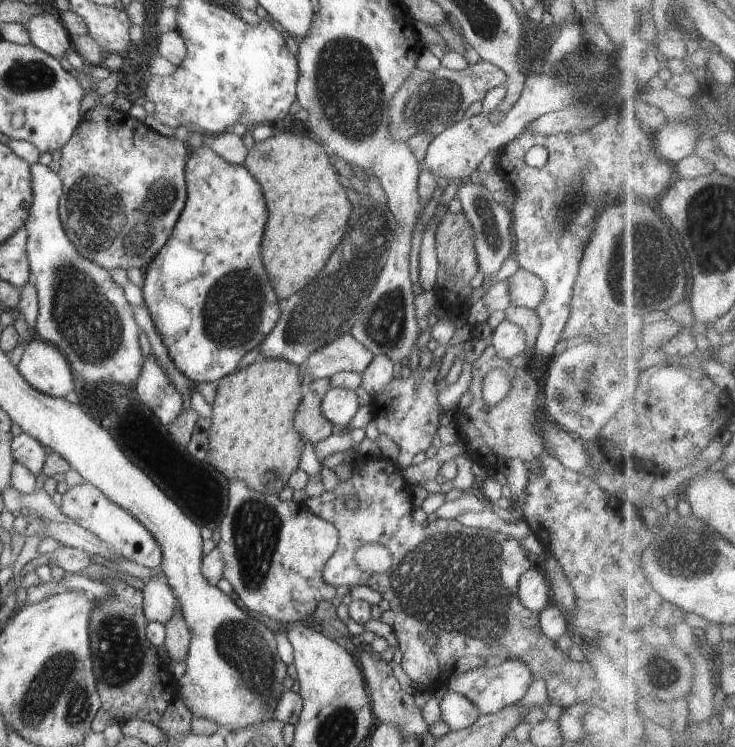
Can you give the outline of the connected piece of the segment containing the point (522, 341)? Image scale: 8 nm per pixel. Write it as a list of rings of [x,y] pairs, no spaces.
[[[504,320],[496,327],[491,337],[491,346],[498,357],[509,360],[522,354],[528,348],[525,331],[520,326]]]

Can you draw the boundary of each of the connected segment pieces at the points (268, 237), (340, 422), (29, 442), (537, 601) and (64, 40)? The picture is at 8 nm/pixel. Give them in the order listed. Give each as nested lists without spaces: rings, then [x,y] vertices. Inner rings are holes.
[[[280,132],[264,142],[255,142],[252,150],[247,152],[243,166],[260,184],[268,210],[268,224],[262,240],[262,260],[276,295],[282,302],[316,278],[349,228],[352,204],[346,195],[347,188],[340,184],[340,175],[330,158],[323,145],[308,132]]]
[[[332,387],[321,400],[321,414],[324,414],[336,429],[344,428],[352,421],[360,406],[357,392]]]
[[[22,432],[14,437],[11,443],[12,455],[15,463],[22,464],[34,475],[43,470],[46,461],[44,446],[38,441]]]
[[[534,564],[520,576],[517,596],[527,610],[538,614],[552,604],[551,585],[539,565]]]
[[[46,11],[30,18],[23,25],[31,45],[61,60],[65,57],[66,50],[72,48],[73,37],[66,31],[59,18],[57,12]]]

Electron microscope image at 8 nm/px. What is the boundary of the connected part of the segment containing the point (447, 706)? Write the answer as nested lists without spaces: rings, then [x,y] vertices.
[[[448,691],[439,703],[441,720],[450,727],[450,731],[458,731],[470,727],[480,716],[480,710],[466,696]]]

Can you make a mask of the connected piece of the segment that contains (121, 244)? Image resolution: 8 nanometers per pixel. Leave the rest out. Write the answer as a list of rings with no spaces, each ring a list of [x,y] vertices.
[[[104,87],[93,92],[93,97],[96,100],[94,108],[83,113],[80,125],[76,128],[74,135],[62,148],[62,158],[59,161],[60,170],[58,170],[57,174],[63,183],[64,193],[59,201],[59,218],[68,239],[83,258],[94,262],[97,266],[107,269],[110,272],[115,269],[123,269],[124,271],[133,268],[146,270],[151,264],[151,260],[156,257],[156,254],[166,244],[170,232],[174,230],[174,224],[176,224],[184,209],[187,198],[185,165],[190,156],[191,149],[177,139],[160,135],[152,128],[146,126],[145,122],[140,122],[140,120],[132,118],[128,112],[124,113],[122,110],[116,110],[114,106],[105,103],[103,90]]]

